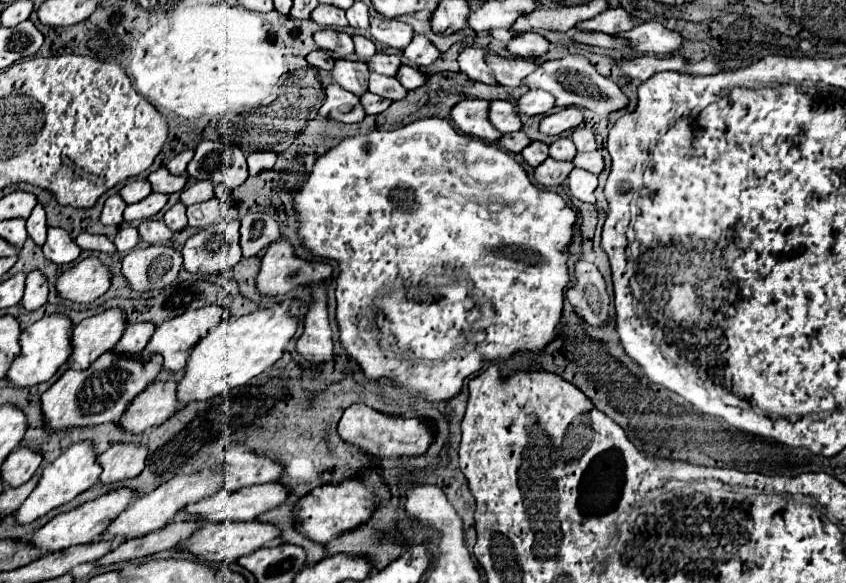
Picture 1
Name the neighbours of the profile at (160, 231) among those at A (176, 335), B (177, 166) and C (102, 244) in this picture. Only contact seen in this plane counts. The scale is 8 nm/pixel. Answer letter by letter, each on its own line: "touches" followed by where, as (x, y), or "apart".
A: apart
B: apart
C: apart

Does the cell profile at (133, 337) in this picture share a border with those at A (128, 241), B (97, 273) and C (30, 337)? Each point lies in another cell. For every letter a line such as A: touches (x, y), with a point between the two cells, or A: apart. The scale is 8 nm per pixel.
A: apart
B: apart
C: apart

